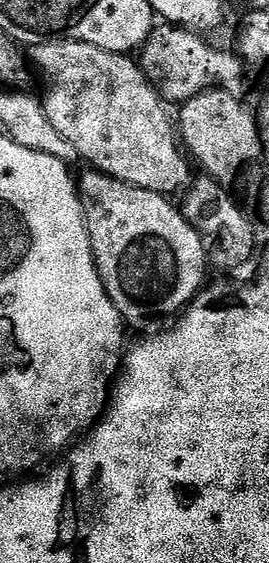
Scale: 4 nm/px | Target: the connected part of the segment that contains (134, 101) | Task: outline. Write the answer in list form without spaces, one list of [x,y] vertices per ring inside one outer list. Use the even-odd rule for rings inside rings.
[[[64,40],[39,44],[32,47],[31,54],[45,81],[43,101],[47,120],[51,120],[55,132],[61,133],[74,146],[82,160],[89,161],[92,169],[102,170],[115,180],[166,196],[173,196],[176,190],[184,191],[190,185],[191,162],[179,145],[174,123],[169,123],[166,103],[130,55],[112,54],[103,48],[95,48],[95,44]]]

